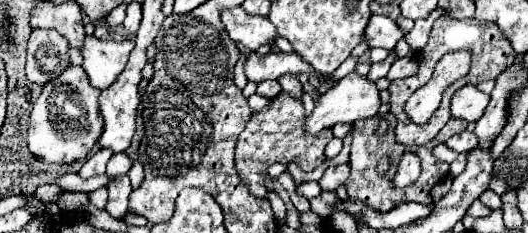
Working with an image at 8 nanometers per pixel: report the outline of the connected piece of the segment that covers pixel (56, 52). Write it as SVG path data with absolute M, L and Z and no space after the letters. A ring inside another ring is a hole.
M35 28L27 44L27 78L41 86L57 78L67 68L67 46L57 30Z

